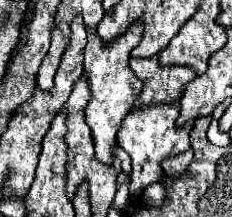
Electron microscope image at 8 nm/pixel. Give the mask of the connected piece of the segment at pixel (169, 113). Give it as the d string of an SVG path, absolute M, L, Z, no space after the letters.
M173 101L173 103L151 103L145 107L137 107L135 111L129 111L129 115L123 119L117 133L117 143L121 149L129 153L131 163L133 163L133 173L131 173L131 183L129 183L131 195L143 193L147 185L157 183L157 179L163 177L163 169L161 169L163 159L191 147L189 131L195 121L191 119L183 127L179 127L177 117L179 117L179 101Z

